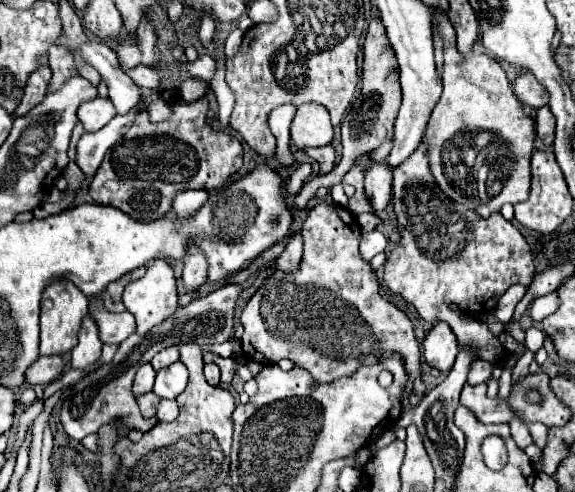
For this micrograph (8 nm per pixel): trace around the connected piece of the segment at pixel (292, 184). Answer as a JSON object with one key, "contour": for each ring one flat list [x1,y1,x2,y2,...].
{"contour":[[310,163,300,165,285,181,284,187,290,195,296,195,302,188,302,183,313,173]]}

